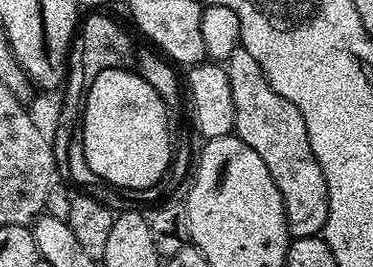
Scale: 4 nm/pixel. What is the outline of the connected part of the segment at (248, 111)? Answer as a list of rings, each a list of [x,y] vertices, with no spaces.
[[[243,45],[237,47],[236,52],[226,60],[226,66],[230,93],[234,93],[234,133],[246,141],[246,145],[250,145],[262,161],[266,161],[266,169],[270,169],[270,177],[274,177],[278,193],[282,193],[289,236],[301,239],[320,235],[328,216],[328,190],[326,177],[322,177],[322,169],[310,149],[310,137],[306,133],[302,113],[298,113],[286,97],[274,93],[258,61],[246,53]]]

